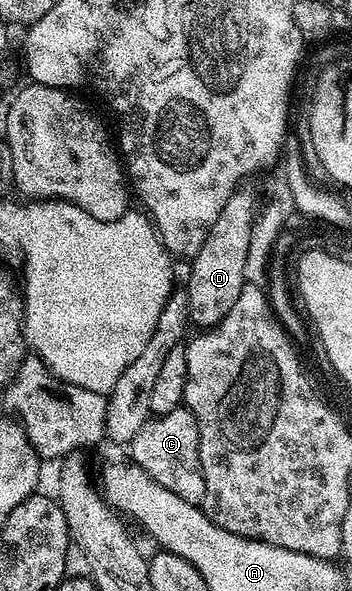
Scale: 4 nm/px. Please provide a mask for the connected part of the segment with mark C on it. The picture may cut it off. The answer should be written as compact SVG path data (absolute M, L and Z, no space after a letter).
M186 407L168 415L151 417L140 427L129 444L130 460L144 469L157 484L163 485L188 503L200 504L205 497L206 481L199 453L199 433L196 417Z

